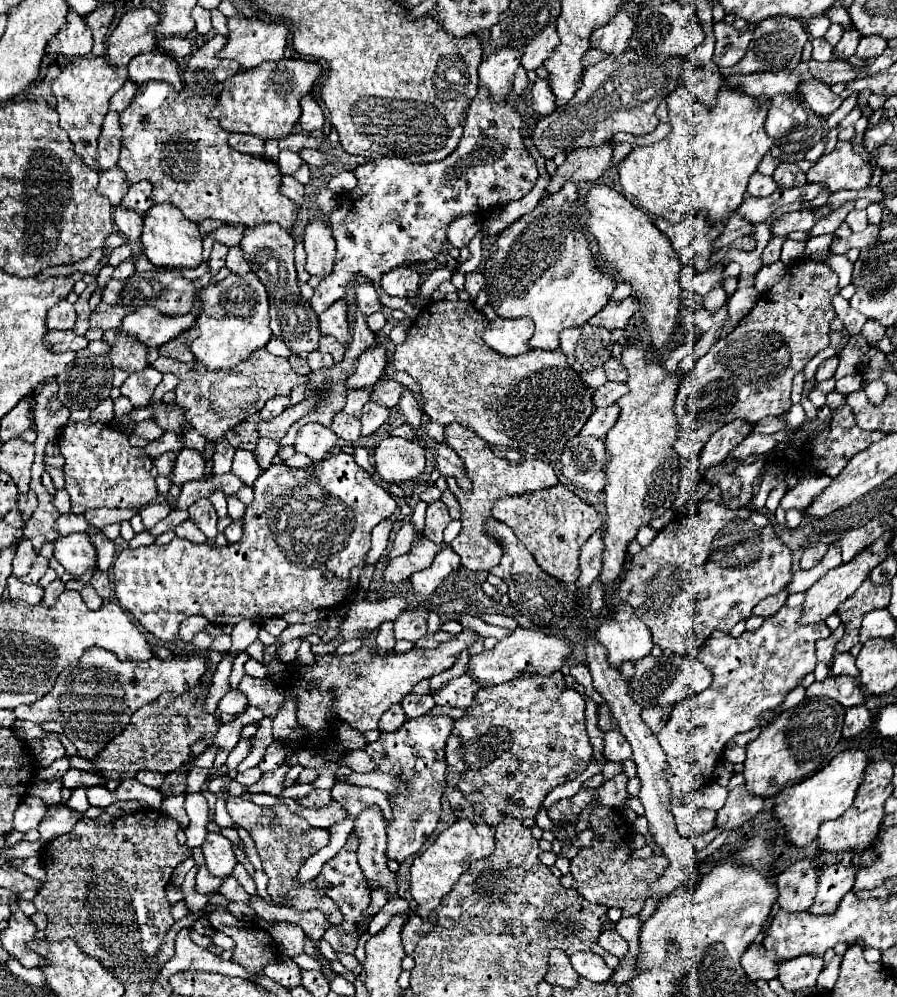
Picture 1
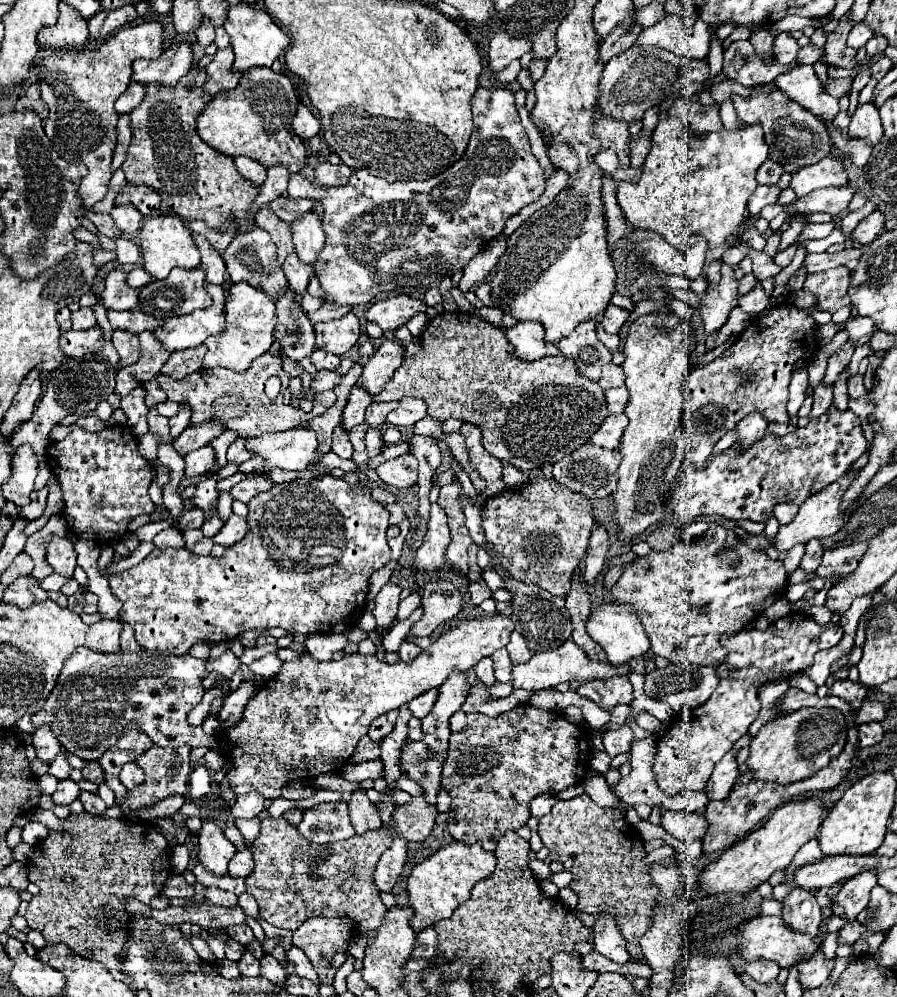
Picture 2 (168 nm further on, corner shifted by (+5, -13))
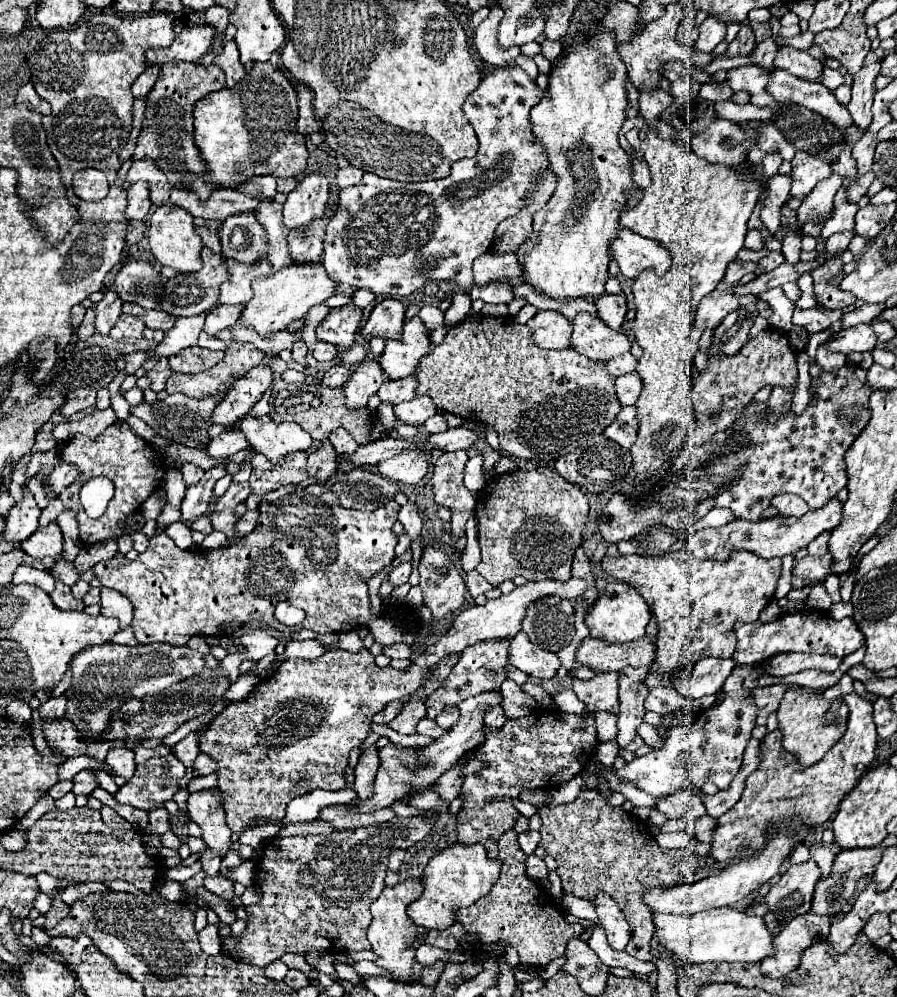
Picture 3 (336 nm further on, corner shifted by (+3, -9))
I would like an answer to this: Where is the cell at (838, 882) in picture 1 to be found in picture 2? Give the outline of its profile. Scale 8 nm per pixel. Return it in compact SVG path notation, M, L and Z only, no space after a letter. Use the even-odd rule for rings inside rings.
M864 871L844 883L840 893L836 895L836 903L844 907L844 913L850 921L856 919L856 915L868 905L870 891L878 885L876 871Z

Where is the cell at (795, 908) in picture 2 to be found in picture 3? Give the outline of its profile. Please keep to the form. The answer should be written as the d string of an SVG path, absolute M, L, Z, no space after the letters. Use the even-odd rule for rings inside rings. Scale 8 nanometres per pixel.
M808 911L806 915L794 917L780 933L780 943L776 943L776 953L760 961L760 969L770 979L780 979L794 971L800 963L802 951L810 945L824 941L828 937L830 917L816 915Z

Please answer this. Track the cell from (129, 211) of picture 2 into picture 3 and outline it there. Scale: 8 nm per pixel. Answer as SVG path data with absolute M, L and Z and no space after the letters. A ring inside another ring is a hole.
M138 181L128 187L128 207L124 211L126 219L144 219L152 203L148 199L148 183Z

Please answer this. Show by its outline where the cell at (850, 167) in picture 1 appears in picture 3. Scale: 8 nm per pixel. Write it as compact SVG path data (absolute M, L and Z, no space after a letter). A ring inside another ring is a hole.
M798 151L796 157L792 159L792 191L790 195L792 197L798 197L798 199L804 199L818 181L826 179L832 175L832 165L818 159L818 157L812 157L812 155L806 155L804 151Z

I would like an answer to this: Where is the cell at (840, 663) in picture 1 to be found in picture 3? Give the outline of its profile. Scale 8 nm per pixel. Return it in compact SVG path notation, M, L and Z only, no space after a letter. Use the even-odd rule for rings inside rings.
M844 693L842 699L850 707L848 731L840 743L818 763L800 767L790 753L782 751L778 729L762 739L762 761L758 769L746 777L746 787L740 801L716 819L718 823L712 833L714 839L710 843L710 857L716 861L730 861L740 857L742 849L746 849L746 853L758 851L764 847L766 829L772 829L776 823L784 823L790 817L792 823L804 823L808 827L822 825L832 817L832 813L838 809L838 803L854 789L868 763L874 759L878 741L876 727L872 723L872 703L858 693Z

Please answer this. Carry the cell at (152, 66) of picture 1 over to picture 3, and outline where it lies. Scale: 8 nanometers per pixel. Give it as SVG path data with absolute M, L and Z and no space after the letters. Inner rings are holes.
M198 25L184 29L180 35L176 35L174 43L170 47L160 47L160 49L150 49L146 51L146 63L148 65L164 65L172 61L200 61L210 49L214 31L210 25Z

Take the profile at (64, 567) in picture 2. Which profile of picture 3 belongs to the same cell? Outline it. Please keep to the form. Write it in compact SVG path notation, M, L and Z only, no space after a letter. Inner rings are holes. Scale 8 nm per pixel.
M52 521L46 527L40 527L38 531L34 531L20 547L34 559L52 557L52 559L60 561L62 549L64 549L64 537L62 537L58 523Z

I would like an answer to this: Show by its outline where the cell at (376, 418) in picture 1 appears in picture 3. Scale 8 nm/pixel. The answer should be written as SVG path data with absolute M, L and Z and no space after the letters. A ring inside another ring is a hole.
M410 375L410 377L404 377L404 379L398 379L398 381L386 381L380 391L378 391L378 397L380 401L384 403L392 403L392 405L398 405L402 401L408 401L416 395L416 379Z

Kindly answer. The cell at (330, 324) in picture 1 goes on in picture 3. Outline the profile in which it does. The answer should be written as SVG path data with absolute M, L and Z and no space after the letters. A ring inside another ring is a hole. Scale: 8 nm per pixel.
M354 305L330 309L326 319L320 321L320 325L316 327L316 335L320 341L332 343L336 347L352 347L360 321L362 321L362 309Z

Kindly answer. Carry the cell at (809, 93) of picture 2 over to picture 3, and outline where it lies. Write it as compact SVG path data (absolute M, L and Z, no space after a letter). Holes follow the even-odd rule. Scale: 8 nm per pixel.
M780 47L776 59L774 59L776 69L784 69L790 75L796 75L806 81L818 81L822 75L822 61L812 59L808 53L798 51L794 47Z

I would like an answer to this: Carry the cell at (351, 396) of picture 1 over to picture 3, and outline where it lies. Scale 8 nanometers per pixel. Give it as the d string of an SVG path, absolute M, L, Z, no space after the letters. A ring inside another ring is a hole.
M374 359L362 361L362 365L352 373L348 383L344 385L346 405L350 409L366 407L368 399L378 393L378 387L386 381L380 365Z

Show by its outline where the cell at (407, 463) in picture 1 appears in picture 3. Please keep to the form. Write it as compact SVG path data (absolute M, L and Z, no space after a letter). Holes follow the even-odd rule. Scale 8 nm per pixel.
M414 449L402 451L400 455L378 463L378 471L382 473L382 477L392 479L396 483L414 485L428 471L428 457L426 457L426 453L414 451Z

